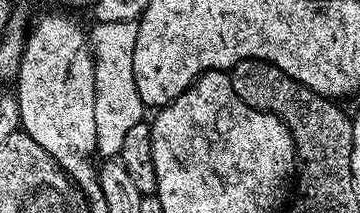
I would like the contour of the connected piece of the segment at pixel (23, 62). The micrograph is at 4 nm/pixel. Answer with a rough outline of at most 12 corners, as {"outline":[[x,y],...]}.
{"outline":[[75,18],[19,60],[20,127],[51,159],[96,147],[96,69]]}

